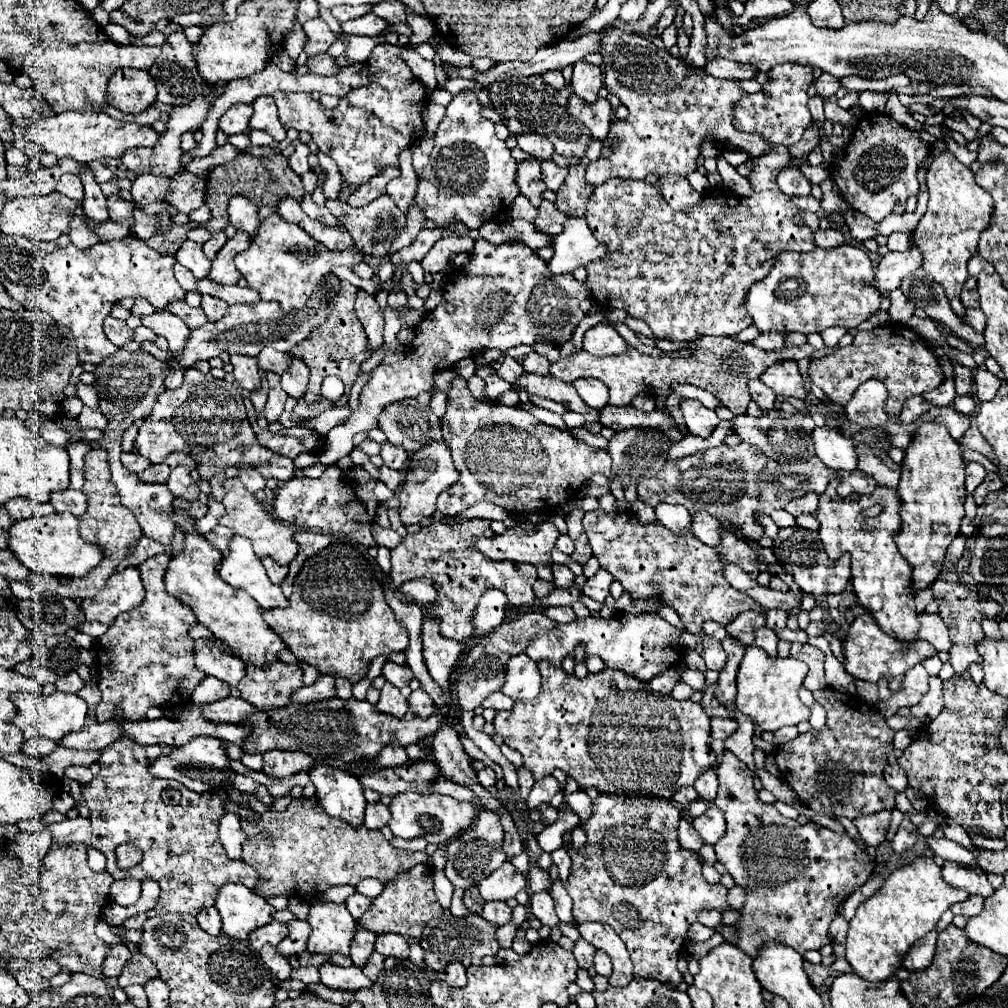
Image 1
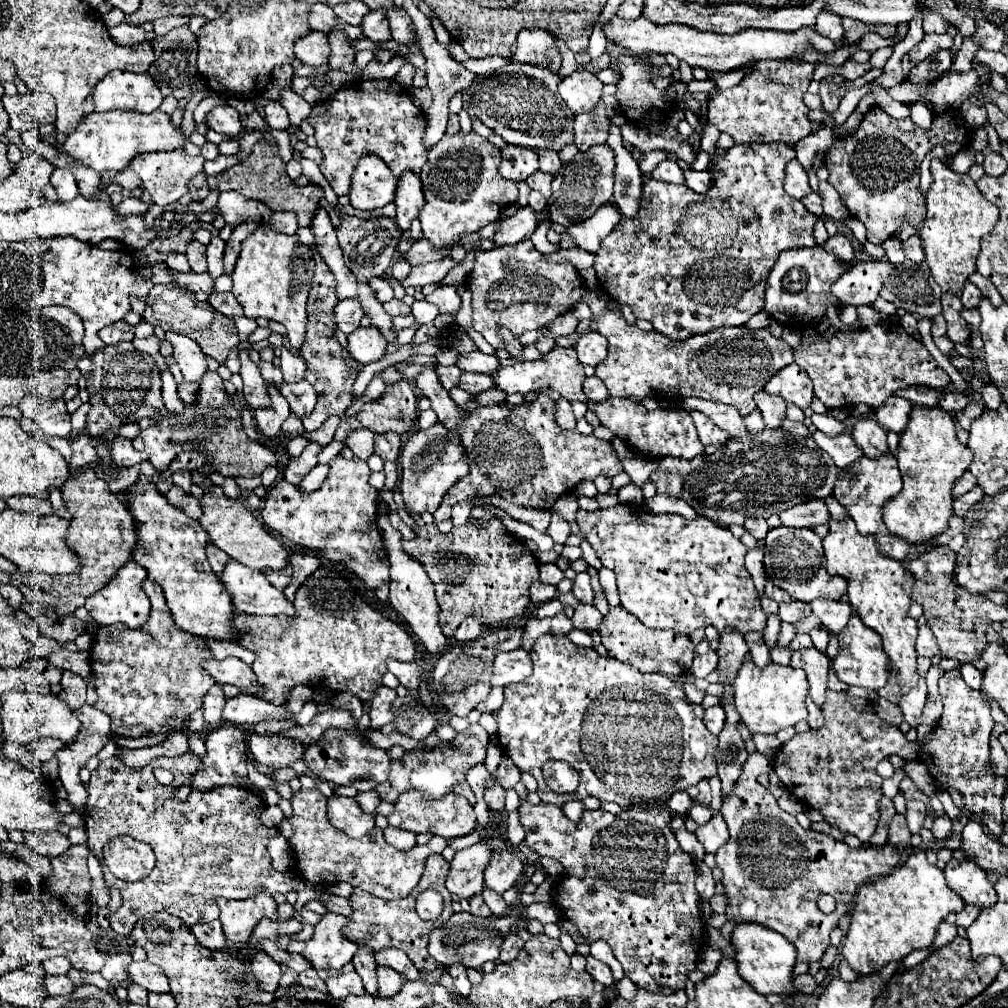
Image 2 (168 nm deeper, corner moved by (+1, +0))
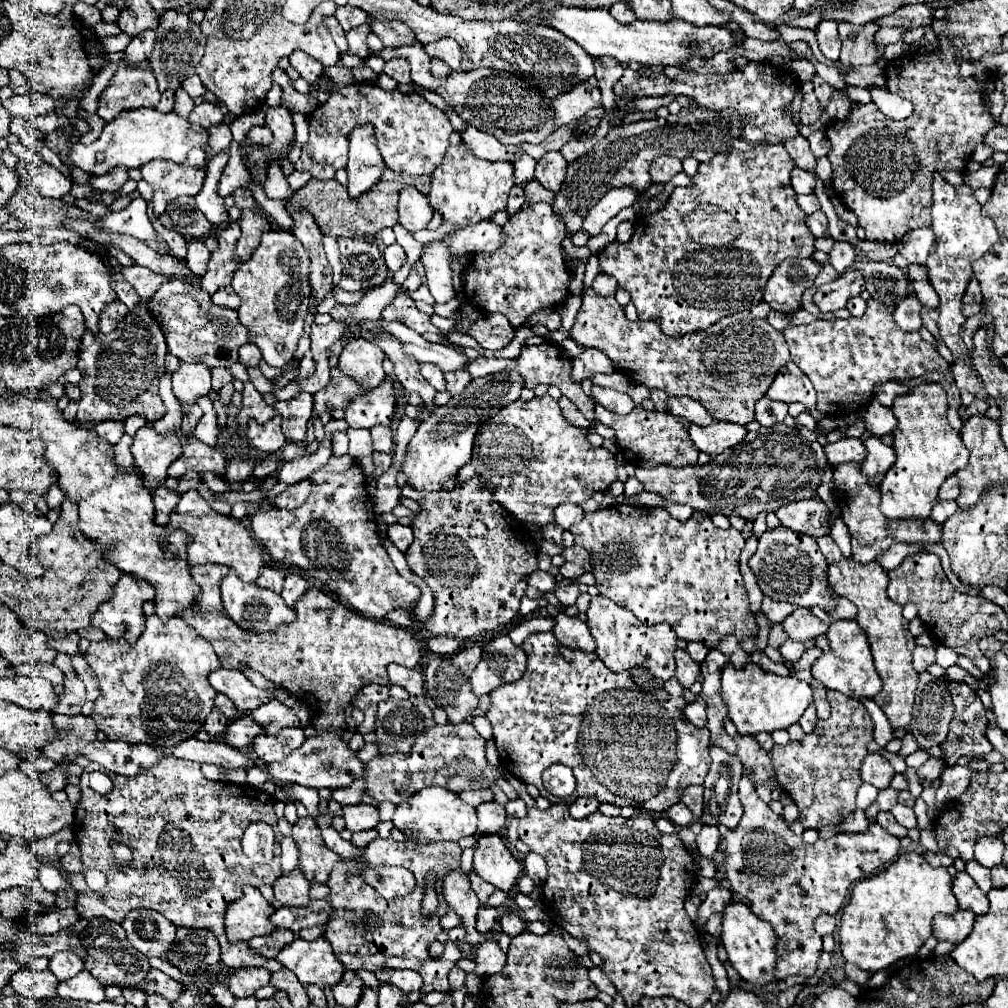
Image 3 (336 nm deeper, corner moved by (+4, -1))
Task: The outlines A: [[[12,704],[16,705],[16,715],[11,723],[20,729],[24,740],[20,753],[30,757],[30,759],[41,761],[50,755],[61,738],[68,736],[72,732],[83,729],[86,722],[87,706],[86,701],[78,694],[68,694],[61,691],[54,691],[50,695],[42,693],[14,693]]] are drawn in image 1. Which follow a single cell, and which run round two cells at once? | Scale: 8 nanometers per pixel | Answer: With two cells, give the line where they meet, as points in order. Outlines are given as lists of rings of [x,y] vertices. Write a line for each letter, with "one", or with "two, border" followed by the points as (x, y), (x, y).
A: two, border (24, 739), (35, 735), (43, 735), (56, 742)

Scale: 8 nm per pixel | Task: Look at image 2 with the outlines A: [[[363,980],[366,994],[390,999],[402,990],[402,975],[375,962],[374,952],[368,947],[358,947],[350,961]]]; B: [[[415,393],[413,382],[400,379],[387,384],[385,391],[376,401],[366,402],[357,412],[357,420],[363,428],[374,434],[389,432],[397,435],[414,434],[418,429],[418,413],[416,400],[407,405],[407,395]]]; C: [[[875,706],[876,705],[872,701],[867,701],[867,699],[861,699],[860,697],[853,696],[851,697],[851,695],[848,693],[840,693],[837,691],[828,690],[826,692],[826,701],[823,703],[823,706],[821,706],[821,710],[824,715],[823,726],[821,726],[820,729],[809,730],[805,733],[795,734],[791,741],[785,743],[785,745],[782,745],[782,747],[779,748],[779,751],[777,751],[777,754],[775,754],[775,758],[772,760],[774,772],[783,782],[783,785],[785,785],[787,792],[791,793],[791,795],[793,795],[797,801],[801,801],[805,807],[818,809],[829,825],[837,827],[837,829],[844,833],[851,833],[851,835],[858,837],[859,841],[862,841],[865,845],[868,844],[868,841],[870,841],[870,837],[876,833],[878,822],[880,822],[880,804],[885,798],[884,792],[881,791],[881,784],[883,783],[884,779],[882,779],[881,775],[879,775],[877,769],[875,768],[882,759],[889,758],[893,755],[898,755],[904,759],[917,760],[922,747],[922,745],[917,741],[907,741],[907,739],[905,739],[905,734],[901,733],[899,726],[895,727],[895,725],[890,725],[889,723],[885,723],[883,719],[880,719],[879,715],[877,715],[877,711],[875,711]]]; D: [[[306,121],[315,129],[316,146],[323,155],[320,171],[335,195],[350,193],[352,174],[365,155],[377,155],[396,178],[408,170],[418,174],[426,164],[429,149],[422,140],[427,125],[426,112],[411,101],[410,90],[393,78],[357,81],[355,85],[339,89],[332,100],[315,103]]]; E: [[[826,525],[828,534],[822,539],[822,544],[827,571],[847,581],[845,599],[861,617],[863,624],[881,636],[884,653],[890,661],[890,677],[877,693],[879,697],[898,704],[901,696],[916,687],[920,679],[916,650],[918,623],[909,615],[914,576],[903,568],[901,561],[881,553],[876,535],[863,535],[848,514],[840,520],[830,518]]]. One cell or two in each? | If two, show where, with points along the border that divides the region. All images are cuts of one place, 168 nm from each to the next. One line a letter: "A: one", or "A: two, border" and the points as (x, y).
A: two, border (377, 964), (375, 973), (378, 995)
B: one
C: one
D: one
E: one

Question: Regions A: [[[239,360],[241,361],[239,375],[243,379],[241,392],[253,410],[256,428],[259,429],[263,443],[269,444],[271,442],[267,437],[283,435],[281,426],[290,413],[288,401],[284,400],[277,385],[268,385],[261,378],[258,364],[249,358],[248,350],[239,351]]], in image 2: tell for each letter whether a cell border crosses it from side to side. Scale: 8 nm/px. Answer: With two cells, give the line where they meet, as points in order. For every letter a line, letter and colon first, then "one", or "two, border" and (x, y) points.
A: two, border (268, 385), (266, 388), (269, 404), (266, 407), (256, 408), (253, 411)

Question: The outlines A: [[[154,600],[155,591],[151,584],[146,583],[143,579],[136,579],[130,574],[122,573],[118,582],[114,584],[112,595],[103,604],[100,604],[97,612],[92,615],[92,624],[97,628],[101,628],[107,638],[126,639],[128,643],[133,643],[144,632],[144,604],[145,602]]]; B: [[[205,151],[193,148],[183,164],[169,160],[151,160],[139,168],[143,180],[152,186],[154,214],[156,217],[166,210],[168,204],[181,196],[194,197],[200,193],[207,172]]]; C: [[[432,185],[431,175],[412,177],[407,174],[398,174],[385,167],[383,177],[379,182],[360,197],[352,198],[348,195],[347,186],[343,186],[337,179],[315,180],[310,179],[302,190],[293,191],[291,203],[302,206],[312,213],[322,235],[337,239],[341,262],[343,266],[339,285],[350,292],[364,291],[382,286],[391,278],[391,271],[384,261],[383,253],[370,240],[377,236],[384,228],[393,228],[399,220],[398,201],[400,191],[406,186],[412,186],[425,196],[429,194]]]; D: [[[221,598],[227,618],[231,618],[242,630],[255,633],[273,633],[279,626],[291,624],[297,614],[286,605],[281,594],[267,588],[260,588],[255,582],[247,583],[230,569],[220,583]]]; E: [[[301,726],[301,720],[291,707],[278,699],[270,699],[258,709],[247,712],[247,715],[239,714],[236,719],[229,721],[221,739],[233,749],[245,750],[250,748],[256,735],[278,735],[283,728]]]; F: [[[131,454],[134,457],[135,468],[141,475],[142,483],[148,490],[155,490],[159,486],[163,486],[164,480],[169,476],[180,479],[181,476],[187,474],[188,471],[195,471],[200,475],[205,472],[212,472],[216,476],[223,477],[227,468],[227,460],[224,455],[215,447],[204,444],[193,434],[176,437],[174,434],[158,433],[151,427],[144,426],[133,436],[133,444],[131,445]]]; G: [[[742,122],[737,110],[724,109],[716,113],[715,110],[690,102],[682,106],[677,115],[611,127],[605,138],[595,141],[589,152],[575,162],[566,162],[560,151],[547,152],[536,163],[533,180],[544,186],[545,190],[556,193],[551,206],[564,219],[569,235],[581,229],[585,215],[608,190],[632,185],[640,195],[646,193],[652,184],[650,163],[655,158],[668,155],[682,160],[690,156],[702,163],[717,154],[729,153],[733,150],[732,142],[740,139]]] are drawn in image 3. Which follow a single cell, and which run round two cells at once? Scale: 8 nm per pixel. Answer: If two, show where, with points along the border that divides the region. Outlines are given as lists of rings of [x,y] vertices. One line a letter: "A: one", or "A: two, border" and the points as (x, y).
A: one
B: one
C: two, border (337, 239), (339, 237), (361, 237), (369, 240)
D: one
E: two, border (246, 716), (255, 719), (265, 732)
F: two, border (179, 437), (182, 452), (167, 468), (168, 476)
G: two, border (569, 163), (564, 172), (563, 183), (556, 193)

